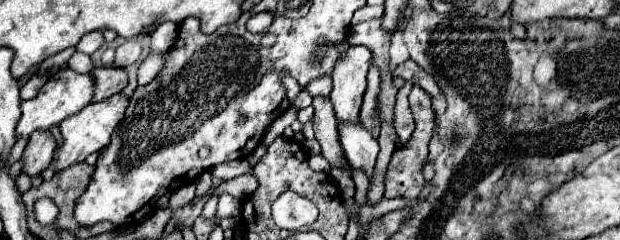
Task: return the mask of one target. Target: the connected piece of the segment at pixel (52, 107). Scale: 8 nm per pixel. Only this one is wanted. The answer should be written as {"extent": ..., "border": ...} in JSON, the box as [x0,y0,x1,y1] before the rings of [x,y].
{"extent":[17,68,95,138],"border":[[[65,68],[61,72],[57,72],[55,76],[51,76],[45,86],[39,90],[39,94],[33,100],[21,102],[21,120],[17,126],[17,136],[29,138],[29,134],[33,130],[39,128],[51,128],[57,126],[63,118],[79,112],[81,108],[85,108],[87,104],[93,102],[93,88],[95,88],[95,80],[91,74],[79,74],[73,72],[71,68]]]}

